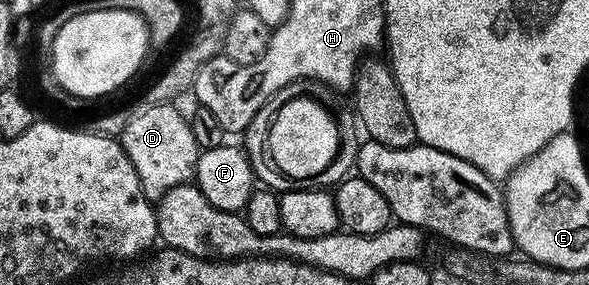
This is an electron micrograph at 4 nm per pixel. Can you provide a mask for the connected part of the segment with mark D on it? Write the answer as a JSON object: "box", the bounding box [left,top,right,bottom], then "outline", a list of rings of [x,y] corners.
{"box":[121,104,201,200],"outline":[[[171,104],[148,105],[131,117],[121,135],[123,151],[137,172],[143,195],[152,200],[162,198],[169,188],[190,183],[201,153],[190,121],[174,108]]]}

